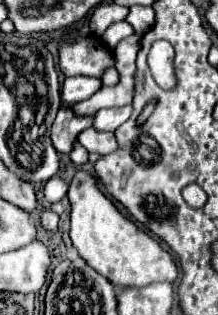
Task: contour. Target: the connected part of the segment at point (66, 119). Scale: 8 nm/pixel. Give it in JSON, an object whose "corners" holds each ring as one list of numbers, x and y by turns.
{"corners":[[60,109,56,115,56,121,52,125,52,145,60,155,68,155,72,151,72,145,78,141,78,135,92,125,92,117,88,119,76,119,76,115,68,109]]}

